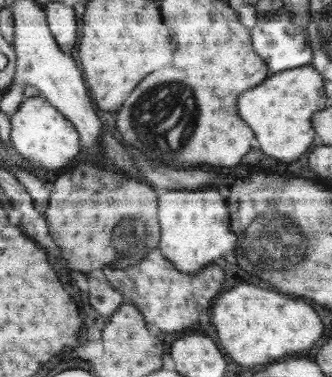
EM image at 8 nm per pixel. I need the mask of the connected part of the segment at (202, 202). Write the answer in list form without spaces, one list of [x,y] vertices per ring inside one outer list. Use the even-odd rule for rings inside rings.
[[[216,189],[204,191],[172,191],[162,193],[158,201],[158,217],[161,236],[157,248],[162,255],[180,271],[196,273],[212,264],[216,259],[223,262],[224,257],[234,251],[236,235],[230,233],[230,215],[227,202],[218,195]]]

